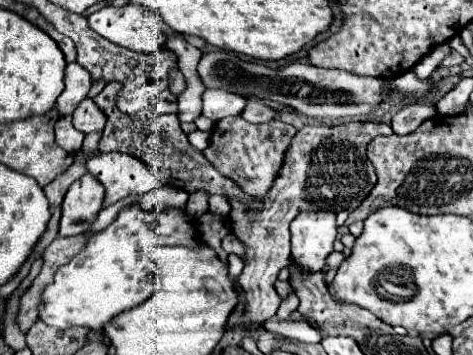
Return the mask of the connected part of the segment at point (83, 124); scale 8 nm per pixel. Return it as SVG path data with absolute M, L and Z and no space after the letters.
M83 99L81 105L73 113L73 127L81 133L103 131L105 121L107 117L101 113L101 109L91 99Z

